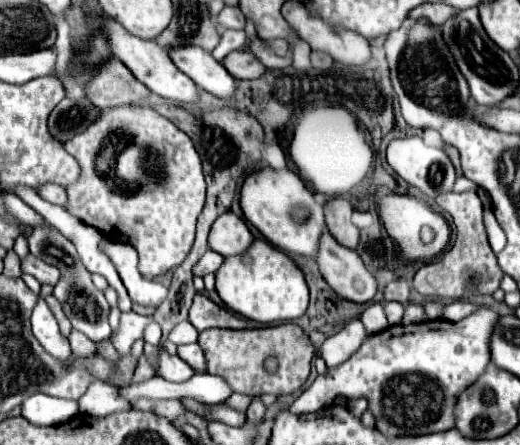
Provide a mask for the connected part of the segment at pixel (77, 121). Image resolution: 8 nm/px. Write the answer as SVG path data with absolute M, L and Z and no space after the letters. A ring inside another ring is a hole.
M64 98L52 110L48 128L56 138L66 142L74 134L80 134L82 130L86 130L86 126L90 126L90 122L96 122L98 114L100 114L100 108L96 108L88 98L82 98L82 102ZM64 132L68 132L68 134L64 134Z

